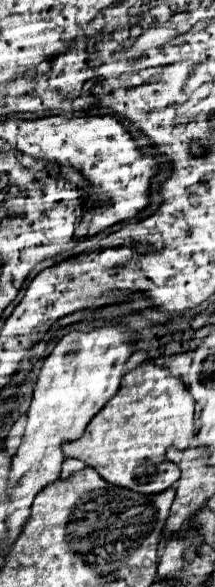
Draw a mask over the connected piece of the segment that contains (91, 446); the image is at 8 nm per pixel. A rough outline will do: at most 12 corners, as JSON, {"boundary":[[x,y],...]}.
{"boundary":[[142,362],[64,446],[114,486],[172,488],[194,398]]}

